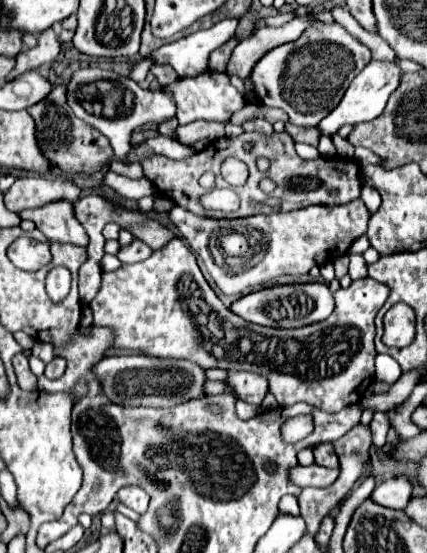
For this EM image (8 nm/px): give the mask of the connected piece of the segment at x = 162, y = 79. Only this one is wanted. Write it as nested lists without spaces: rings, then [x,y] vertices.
[[[153,65],[151,71],[153,71],[153,75],[157,77],[159,83],[173,83],[175,79],[179,79],[177,73],[169,65]]]

